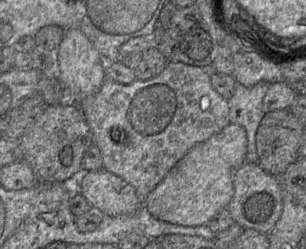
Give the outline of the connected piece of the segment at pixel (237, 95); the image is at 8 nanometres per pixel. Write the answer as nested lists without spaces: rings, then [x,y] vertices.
[[[236,82],[233,95],[228,100],[230,123],[238,124],[246,130],[246,162],[249,163],[258,163],[255,137],[265,115],[263,99],[269,86],[270,83],[259,82],[252,87],[245,87]]]

